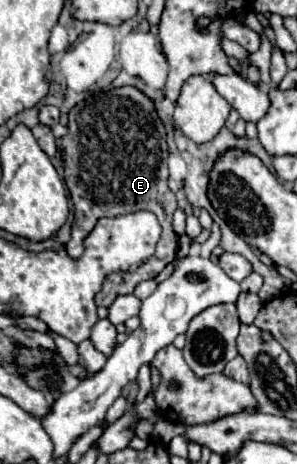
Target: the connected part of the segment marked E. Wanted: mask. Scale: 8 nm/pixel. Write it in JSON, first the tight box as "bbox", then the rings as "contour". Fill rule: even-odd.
{"bbox":[62,86,178,306],"contour":[[[122,86],[108,92],[92,94],[76,104],[68,114],[68,134],[62,136],[64,180],[74,204],[74,222],[66,250],[72,258],[80,258],[84,238],[102,216],[122,216],[136,210],[150,210],[158,216],[162,236],[156,254],[134,272],[112,274],[100,294],[98,306],[110,306],[118,296],[132,294],[136,284],[154,278],[168,262],[176,258],[178,236],[172,228],[172,214],[178,208],[174,192],[168,188],[168,146],[166,132],[156,114],[154,104],[134,86]]]}

